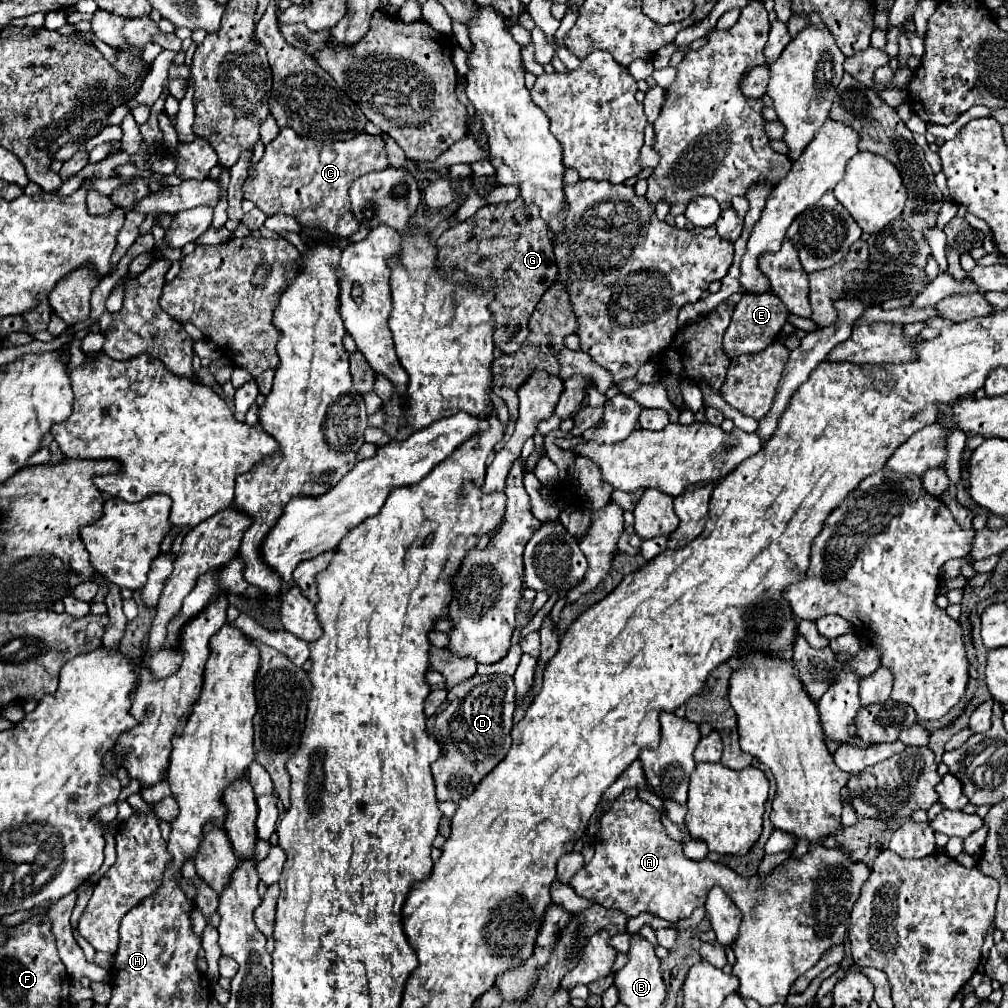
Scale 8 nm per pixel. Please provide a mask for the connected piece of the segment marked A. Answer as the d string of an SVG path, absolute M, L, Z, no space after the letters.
M626 789L610 807L610 811L600 819L600 831L594 835L594 857L586 863L570 881L574 891L586 899L594 899L596 903L612 909L624 911L628 917L634 917L642 911L654 913L666 921L678 921L682 917L690 917L697 907L704 907L706 895L714 885L720 885L740 907L742 923L739 934L732 949L736 955L736 963L732 973L740 979L738 995L742 999L756 999L760 1005L770 1007L774 1003L784 1003L792 983L810 967L814 967L822 953L832 945L840 945L844 933L848 931L848 915L852 905L856 903L864 881L870 875L870 867L864 863L856 863L850 855L838 849L826 849L818 845L814 851L808 851L800 859L788 859L788 863L780 865L766 877L740 877L728 865L700 859L686 859L682 853L682 845L666 833L666 827L660 819L660 811L644 803L636 789Z

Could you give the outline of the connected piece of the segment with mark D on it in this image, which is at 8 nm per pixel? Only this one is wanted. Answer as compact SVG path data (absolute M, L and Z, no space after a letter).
M474 675L472 679L456 685L448 693L456 693L456 697L442 703L444 711L436 713L432 719L432 733L436 735L442 755L432 763L432 775L436 783L436 799L438 801L454 801L458 803L464 797L470 797L476 785L506 757L510 749L510 729L514 717L514 681L510 675Z

